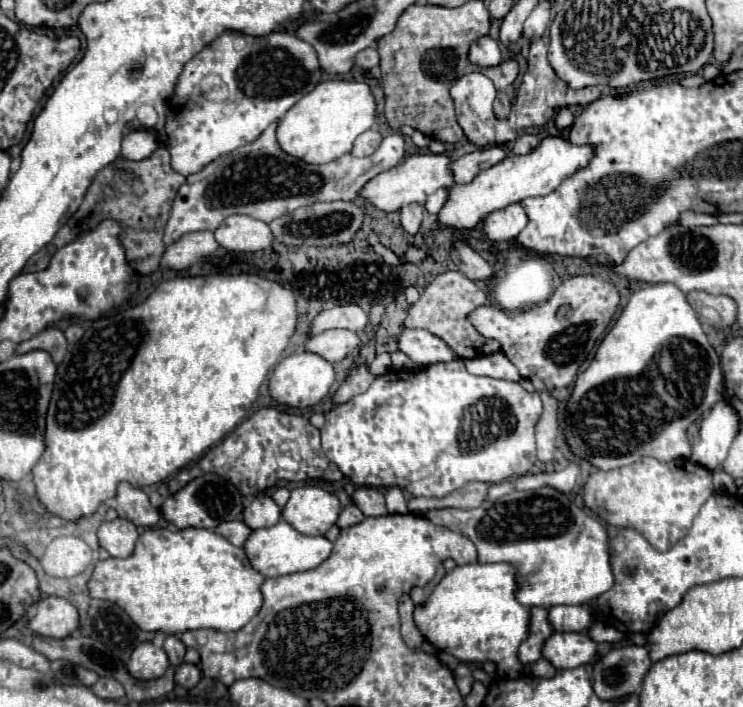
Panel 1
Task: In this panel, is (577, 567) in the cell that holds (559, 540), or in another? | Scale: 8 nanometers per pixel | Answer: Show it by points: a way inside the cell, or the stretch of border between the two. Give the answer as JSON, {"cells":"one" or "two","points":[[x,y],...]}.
{"cells":"one","points":[[568,549]]}

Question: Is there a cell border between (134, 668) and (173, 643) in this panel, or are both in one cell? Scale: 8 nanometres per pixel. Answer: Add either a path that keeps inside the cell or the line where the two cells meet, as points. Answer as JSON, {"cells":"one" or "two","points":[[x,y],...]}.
{"cells":"two","points":[[161,645],[163,647],[163,650],[165,650],[165,652],[167,653],[170,662],[170,667]]}

